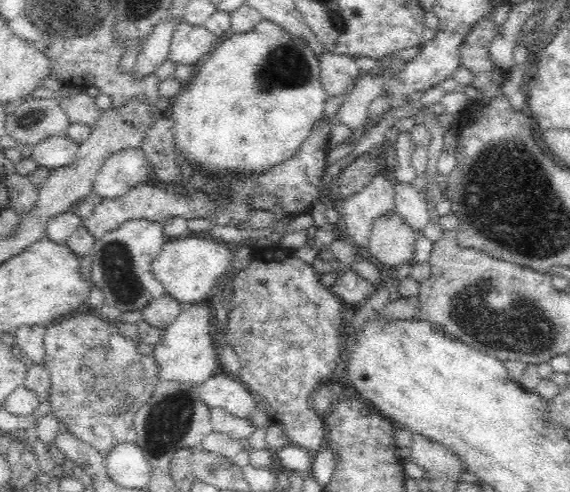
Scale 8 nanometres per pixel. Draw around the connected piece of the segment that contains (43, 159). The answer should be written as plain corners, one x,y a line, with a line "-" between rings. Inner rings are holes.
62,134
49,137
33,146
31,158
38,167
55,170
72,164
78,150
79,146

